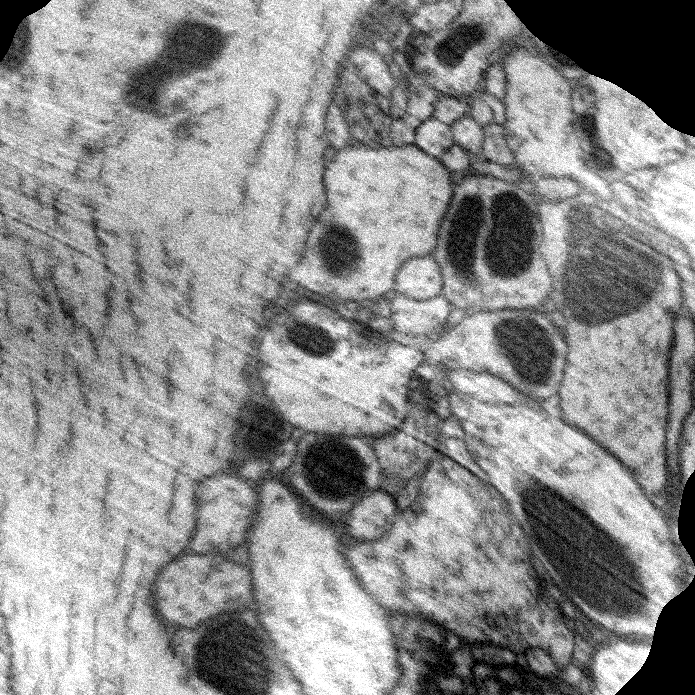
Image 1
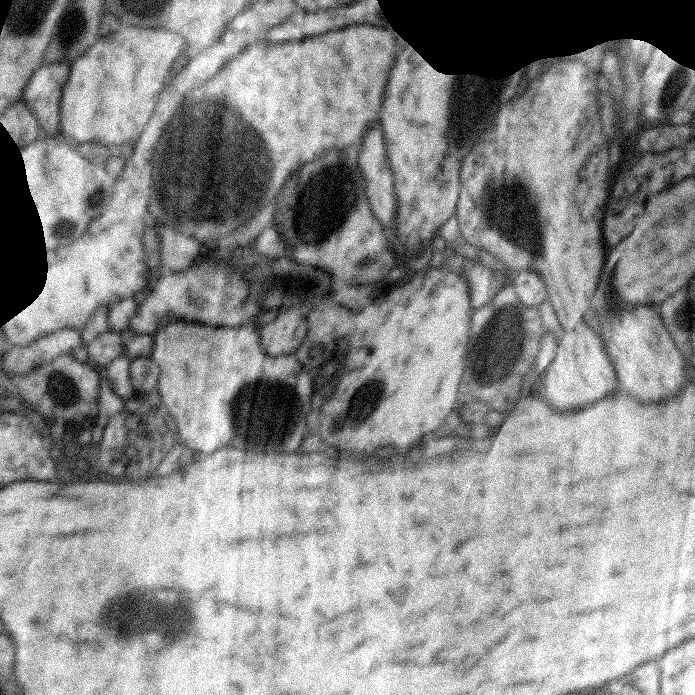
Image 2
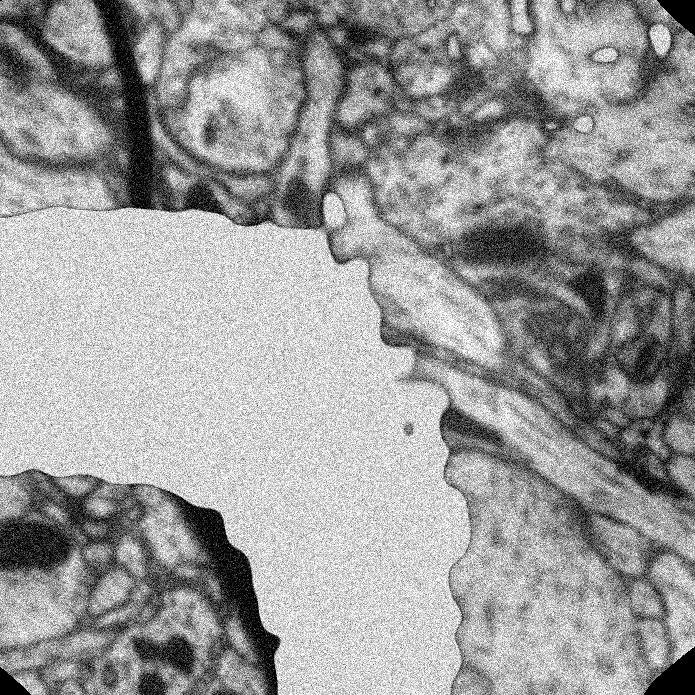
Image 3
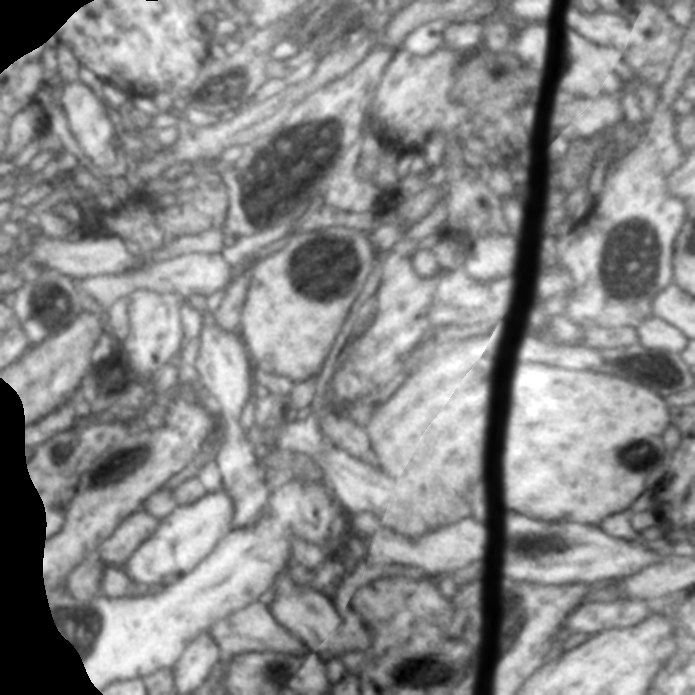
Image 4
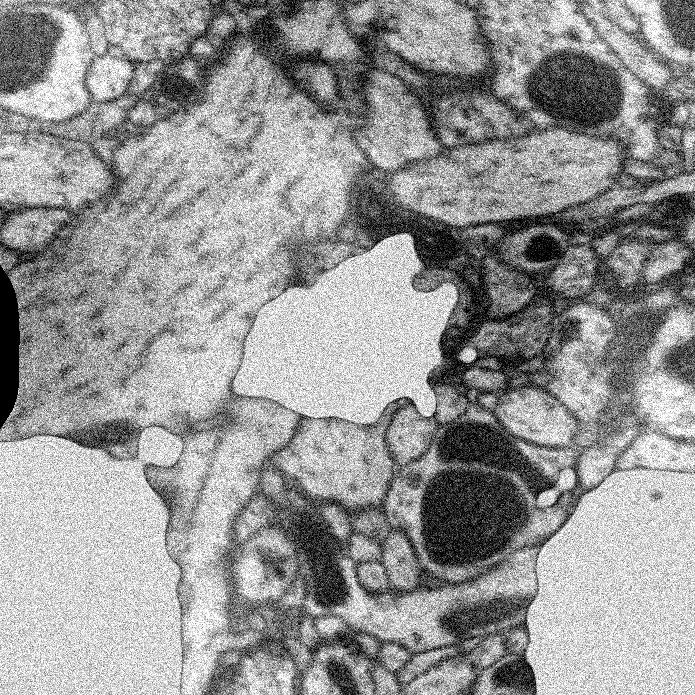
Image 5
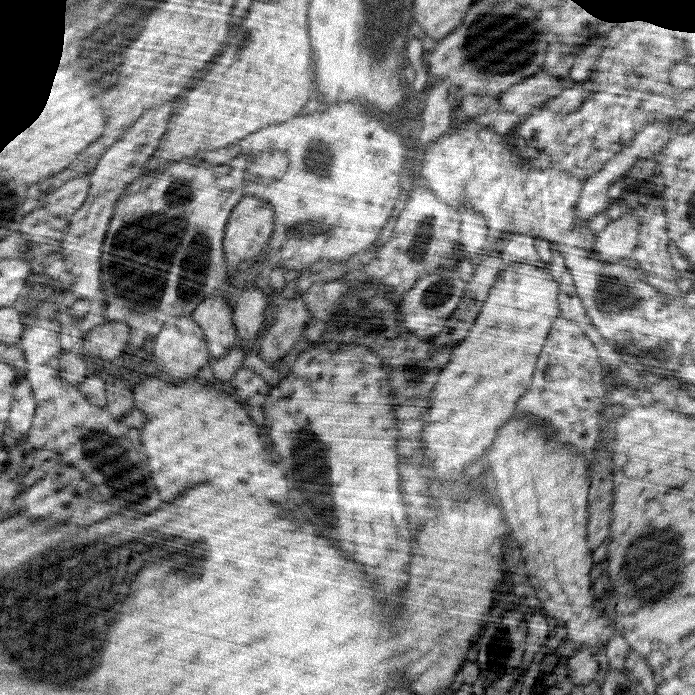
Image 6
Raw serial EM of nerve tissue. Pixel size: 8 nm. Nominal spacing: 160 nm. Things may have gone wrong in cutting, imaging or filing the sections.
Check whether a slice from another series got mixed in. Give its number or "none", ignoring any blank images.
4

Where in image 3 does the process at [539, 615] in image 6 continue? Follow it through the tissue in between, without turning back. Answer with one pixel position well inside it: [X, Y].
[515, 219]

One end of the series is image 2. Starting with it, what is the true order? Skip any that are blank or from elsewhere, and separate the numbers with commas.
2, 1, 5, 6, 3

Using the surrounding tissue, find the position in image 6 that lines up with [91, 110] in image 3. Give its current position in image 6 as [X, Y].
[386, 49]

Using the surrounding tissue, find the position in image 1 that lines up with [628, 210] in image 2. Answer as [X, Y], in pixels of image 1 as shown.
[439, 665]

